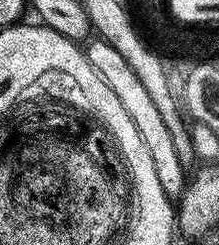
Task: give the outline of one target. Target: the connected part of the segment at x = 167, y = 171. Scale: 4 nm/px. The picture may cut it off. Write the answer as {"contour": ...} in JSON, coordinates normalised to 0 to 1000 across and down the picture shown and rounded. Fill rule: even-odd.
{"contour":[[[411,159],[384,216],[425,282],[470,318],[470,335],[489,335],[489,351],[507,351],[507,367],[525,367],[525,400],[543,400],[562,449],[580,449],[598,498],[616,498],[616,531],[635,531],[635,563],[653,563],[653,596],[671,596],[671,629],[689,629],[689,661],[708,661],[708,710],[726,722],[726,759],[744,759],[744,792],[763,792],[776,808],[840,804],[854,678],[836,661],[817,661],[817,629],[799,629],[799,596],[781,584],[781,547],[763,531],[763,510],[744,502],[744,482],[726,465],[726,445],[708,437],[708,416],[689,416],[689,400],[671,388],[671,363],[653,351],[653,335],[635,335],[616,286],[598,286],[598,269],[580,269],[562,220],[543,220],[543,204],[525,204],[525,188],[507,188],[470,159]]]}

